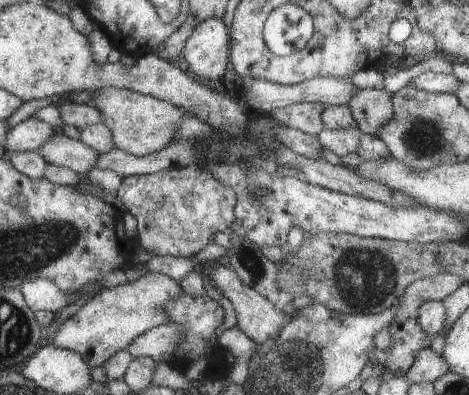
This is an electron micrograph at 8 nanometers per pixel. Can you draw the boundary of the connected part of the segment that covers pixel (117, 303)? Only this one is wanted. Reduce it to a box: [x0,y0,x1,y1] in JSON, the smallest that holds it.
[47,272,182,367]

